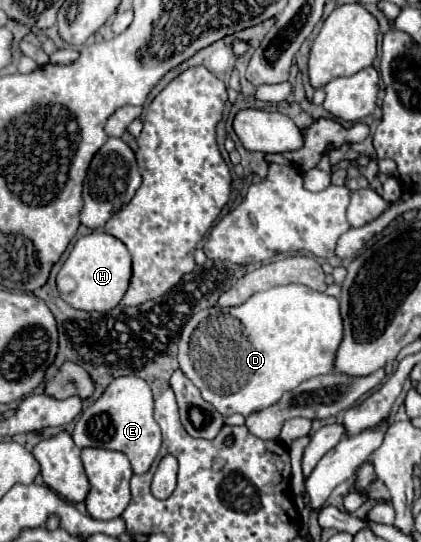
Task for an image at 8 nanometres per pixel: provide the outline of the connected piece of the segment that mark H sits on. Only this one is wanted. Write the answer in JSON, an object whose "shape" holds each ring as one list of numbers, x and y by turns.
{"shape":[[96,229,94,233,84,235,76,241,68,259,64,261,62,269,56,275,56,287,60,297,74,309,106,313,122,301,130,283,130,275,132,275,132,263,126,245,120,239,104,233,102,229]]}

